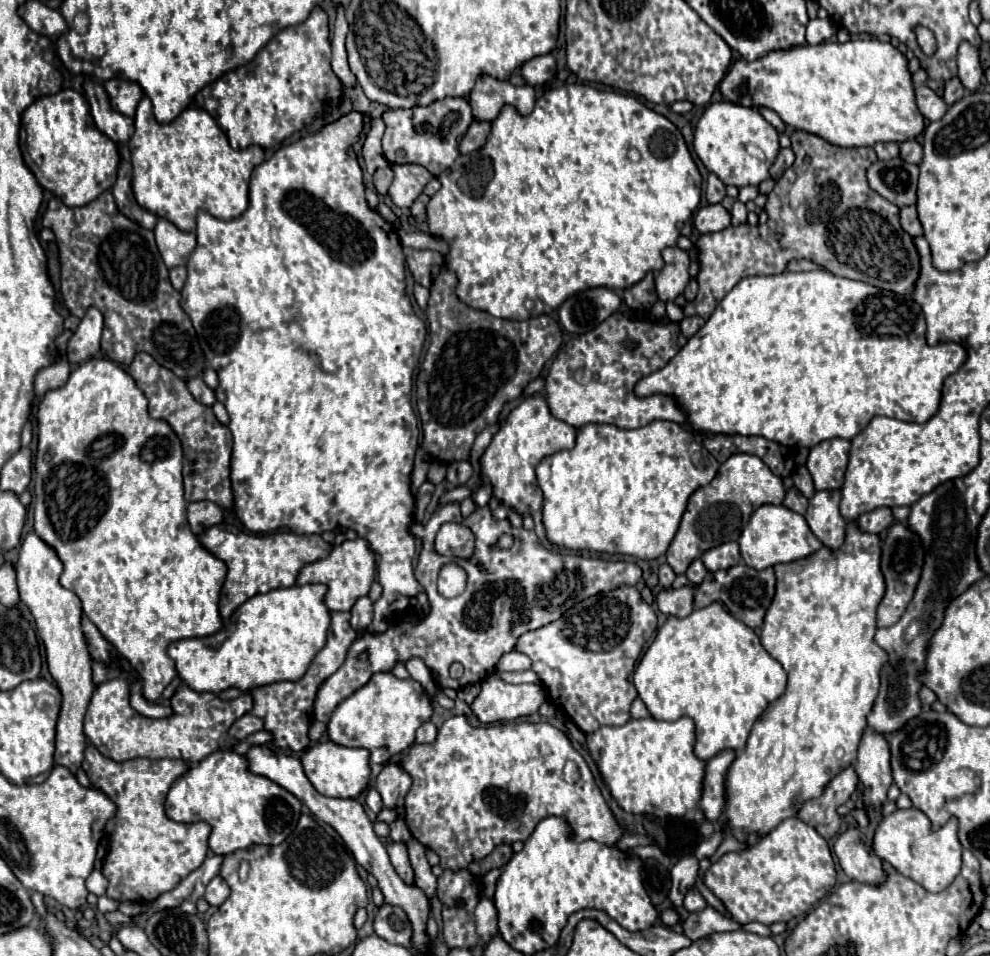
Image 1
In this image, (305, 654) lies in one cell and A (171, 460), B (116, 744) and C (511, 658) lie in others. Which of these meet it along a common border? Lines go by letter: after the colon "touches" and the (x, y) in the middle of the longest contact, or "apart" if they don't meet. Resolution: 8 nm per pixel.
A: touches (186, 638)
B: touches (199, 691)
C: apart

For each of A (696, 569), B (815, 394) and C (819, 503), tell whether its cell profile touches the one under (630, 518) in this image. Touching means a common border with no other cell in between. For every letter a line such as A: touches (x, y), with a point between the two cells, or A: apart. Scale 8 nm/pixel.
A: apart
B: touches (692, 432)
C: apart

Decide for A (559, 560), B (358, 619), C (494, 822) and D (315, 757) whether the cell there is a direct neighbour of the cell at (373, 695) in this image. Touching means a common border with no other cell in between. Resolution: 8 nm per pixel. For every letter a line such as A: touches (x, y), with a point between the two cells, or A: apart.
A: touches (356, 691)
B: apart
C: touches (406, 750)
D: touches (350, 747)

